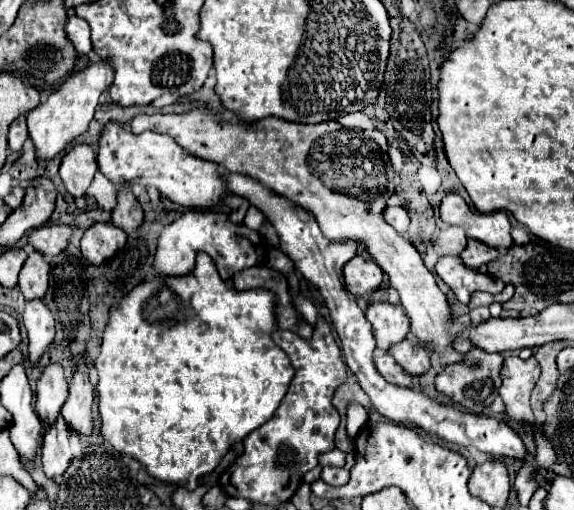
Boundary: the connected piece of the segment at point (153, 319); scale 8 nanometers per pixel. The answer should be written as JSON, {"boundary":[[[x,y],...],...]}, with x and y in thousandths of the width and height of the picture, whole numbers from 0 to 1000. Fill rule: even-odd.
{"boundary":[[[347,492],[340,508],[340,531],[333,539],[315,543],[270,539],[256,555],[242,555],[242,563],[232,563],[214,582],[214,594],[207,594],[200,610],[193,610],[186,641],[179,649],[176,692],[166,708],[166,724],[172,731],[169,767],[172,767],[172,818],[179,857],[204,884],[228,892],[242,908],[253,908],[253,920],[263,935],[312,955],[340,959],[357,927],[375,924],[375,916],[385,908],[385,900],[392,896],[392,888],[402,880],[406,869],[420,865],[430,849],[437,849],[441,841],[448,841],[451,833],[458,833],[476,818],[490,782],[500,771],[500,759],[514,727],[500,704],[500,692],[493,692],[493,684],[476,673],[472,665],[476,645],[479,645],[479,578],[472,578],[472,571],[409,571],[406,563],[395,563],[395,555],[378,539],[375,516],[368,516],[368,504],[354,500],[354,492]]]}

